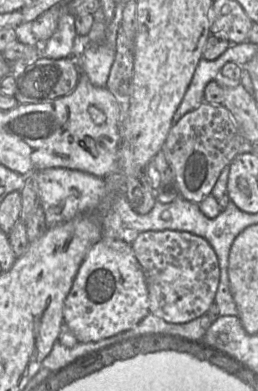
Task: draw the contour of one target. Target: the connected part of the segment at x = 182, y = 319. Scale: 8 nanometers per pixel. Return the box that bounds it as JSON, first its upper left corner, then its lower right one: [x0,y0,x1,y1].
[131,230,219,323]

